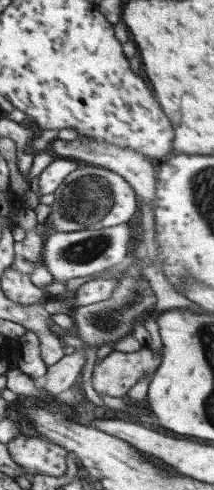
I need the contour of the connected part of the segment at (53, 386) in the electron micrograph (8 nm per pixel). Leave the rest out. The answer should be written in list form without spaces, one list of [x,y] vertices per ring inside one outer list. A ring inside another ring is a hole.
[[[74,349],[71,354],[63,354],[57,363],[46,366],[43,389],[51,397],[67,391],[80,376],[83,363],[85,363],[85,354],[81,350]]]

